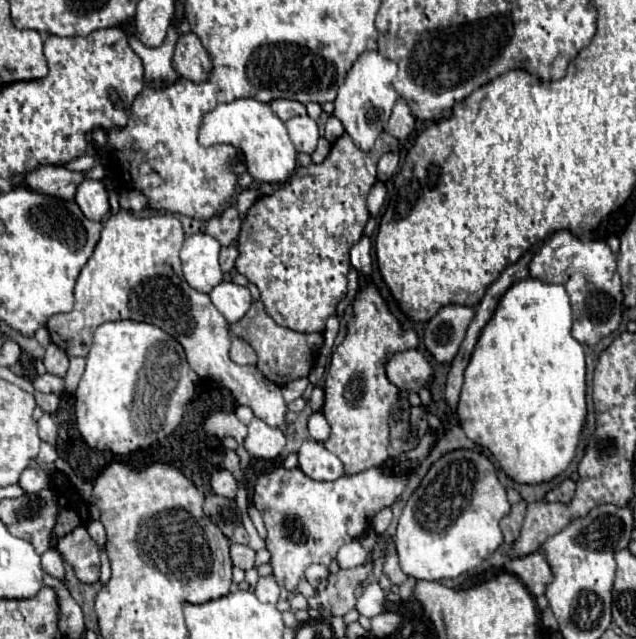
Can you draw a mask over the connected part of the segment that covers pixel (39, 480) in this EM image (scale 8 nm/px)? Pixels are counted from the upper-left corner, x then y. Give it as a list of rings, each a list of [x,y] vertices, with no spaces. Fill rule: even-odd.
[[[27,467],[27,469],[21,473],[19,485],[21,485],[27,493],[37,493],[37,491],[41,491],[41,489],[47,485],[47,473],[45,473],[43,469]]]

